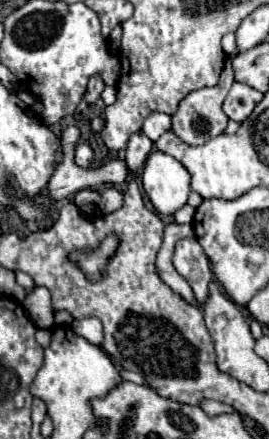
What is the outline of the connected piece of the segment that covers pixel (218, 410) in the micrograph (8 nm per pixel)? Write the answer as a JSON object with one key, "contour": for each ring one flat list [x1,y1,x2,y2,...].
{"contour":[[203,399,203,401,201,401,201,409,203,409,207,415,211,415,211,417,221,415,221,413,231,413,231,411,235,411,231,405,225,405,225,403,219,403,219,401,209,401,209,399]]}

